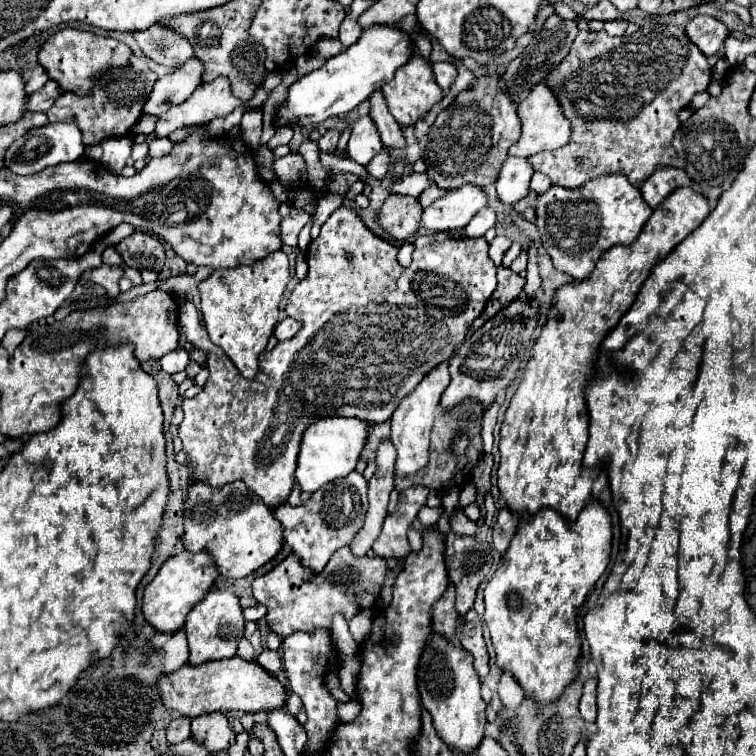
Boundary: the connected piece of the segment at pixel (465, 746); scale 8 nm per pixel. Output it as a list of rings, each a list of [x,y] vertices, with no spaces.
[[[432,634],[418,668],[418,690],[422,706],[432,714],[434,728],[446,746],[458,754],[472,754],[484,738],[488,706],[480,694],[480,680],[474,670],[472,656],[460,644]]]

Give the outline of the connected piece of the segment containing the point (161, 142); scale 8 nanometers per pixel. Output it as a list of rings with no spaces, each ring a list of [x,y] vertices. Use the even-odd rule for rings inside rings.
[[[156,138],[150,142],[150,156],[156,158],[156,156],[166,156],[170,150],[174,148],[174,142],[170,138]]]

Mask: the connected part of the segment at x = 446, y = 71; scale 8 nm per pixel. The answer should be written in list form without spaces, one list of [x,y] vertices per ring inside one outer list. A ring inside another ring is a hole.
[[[434,62],[432,70],[434,70],[434,78],[436,78],[438,86],[446,92],[456,80],[456,66],[450,62]]]

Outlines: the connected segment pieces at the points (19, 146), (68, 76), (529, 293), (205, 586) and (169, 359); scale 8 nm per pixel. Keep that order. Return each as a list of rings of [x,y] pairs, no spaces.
[[[58,122],[58,124],[46,124],[42,128],[34,128],[22,138],[18,138],[8,150],[6,150],[6,168],[14,174],[36,174],[44,170],[46,166],[54,166],[60,162],[72,162],[84,154],[82,136],[78,126]]]
[[[66,28],[50,36],[50,40],[42,46],[38,60],[48,72],[48,76],[62,86],[62,90],[74,92],[74,94],[90,94],[94,76],[106,72],[108,68],[118,68],[118,62],[120,66],[130,64],[130,56],[132,56],[132,50],[124,42]]]
[[[536,242],[530,244],[528,248],[528,274],[526,274],[526,297],[529,301],[535,301],[537,297],[537,292],[541,284],[541,280],[538,273],[538,261],[537,261],[537,248]]]
[[[200,550],[196,554],[192,552],[182,552],[164,562],[156,578],[146,586],[144,590],[144,604],[142,612],[146,620],[158,630],[158,632],[176,632],[184,627],[184,620],[188,612],[204,600],[204,596],[212,590],[216,578],[220,576],[214,560],[210,558],[208,552]]]
[[[176,348],[176,350],[168,352],[166,356],[162,356],[158,362],[160,362],[160,366],[162,366],[162,370],[164,370],[164,372],[174,374],[174,372],[184,370],[184,368],[188,366],[190,358],[188,358],[188,352],[186,352],[184,348]]]

